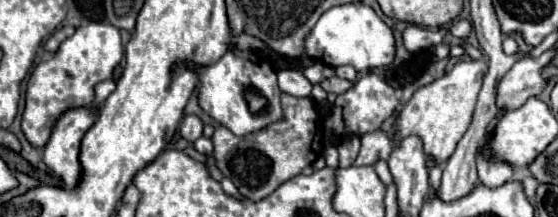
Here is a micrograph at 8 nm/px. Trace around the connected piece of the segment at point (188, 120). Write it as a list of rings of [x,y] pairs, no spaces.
[[[195,114],[183,116],[181,126],[179,126],[179,134],[185,140],[189,140],[189,142],[195,142],[197,138],[201,138],[201,134],[203,134],[203,122],[201,122],[201,118],[195,116]]]

